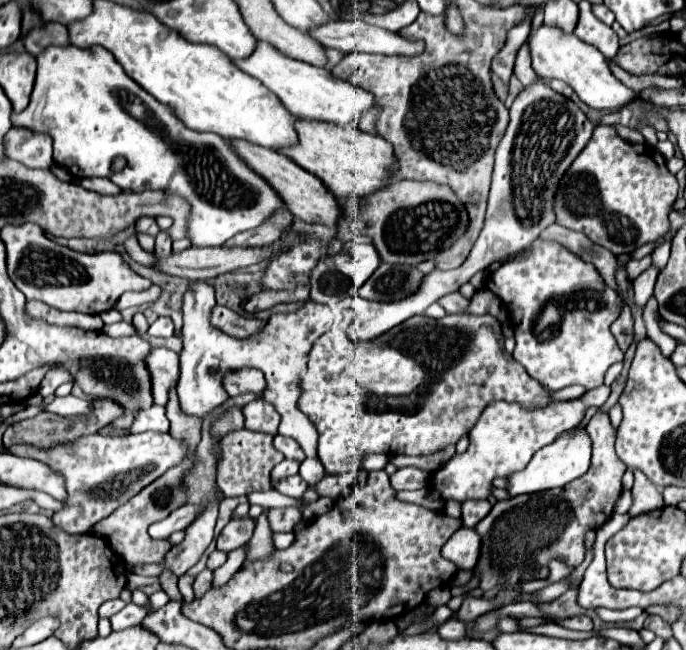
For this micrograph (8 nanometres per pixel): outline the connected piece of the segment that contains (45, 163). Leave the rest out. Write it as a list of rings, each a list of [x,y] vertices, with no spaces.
[[[11,128],[5,134],[5,156],[17,160],[27,168],[49,168],[51,158],[51,138],[45,134],[35,134],[25,128]]]

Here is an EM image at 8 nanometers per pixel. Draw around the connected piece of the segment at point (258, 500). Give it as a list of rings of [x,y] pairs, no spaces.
[[[267,490],[267,492],[251,492],[249,494],[251,504],[259,504],[263,508],[281,508],[281,506],[295,506],[295,498],[287,498],[279,494],[277,490]]]

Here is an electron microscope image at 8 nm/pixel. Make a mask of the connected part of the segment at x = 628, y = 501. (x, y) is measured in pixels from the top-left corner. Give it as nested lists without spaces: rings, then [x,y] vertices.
[[[623,490],[621,496],[619,496],[619,500],[617,500],[617,504],[615,504],[615,512],[617,512],[617,514],[625,514],[625,512],[629,512],[631,504],[633,504],[633,494],[631,494],[631,490]]]

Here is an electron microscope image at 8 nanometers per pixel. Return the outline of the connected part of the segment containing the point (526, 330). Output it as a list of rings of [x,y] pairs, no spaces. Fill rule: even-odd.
[[[535,240],[529,254],[489,272],[485,286],[497,294],[507,308],[517,338],[513,358],[545,388],[553,392],[571,384],[581,384],[587,390],[597,388],[603,384],[605,370],[623,360],[623,352],[611,334],[611,324],[619,318],[623,308],[621,296],[603,282],[593,264],[583,262],[561,244]],[[549,302],[563,308],[565,302],[571,302],[573,308],[563,310],[561,322],[553,324],[549,328],[551,334],[543,338],[541,332],[537,332],[537,318]]]

